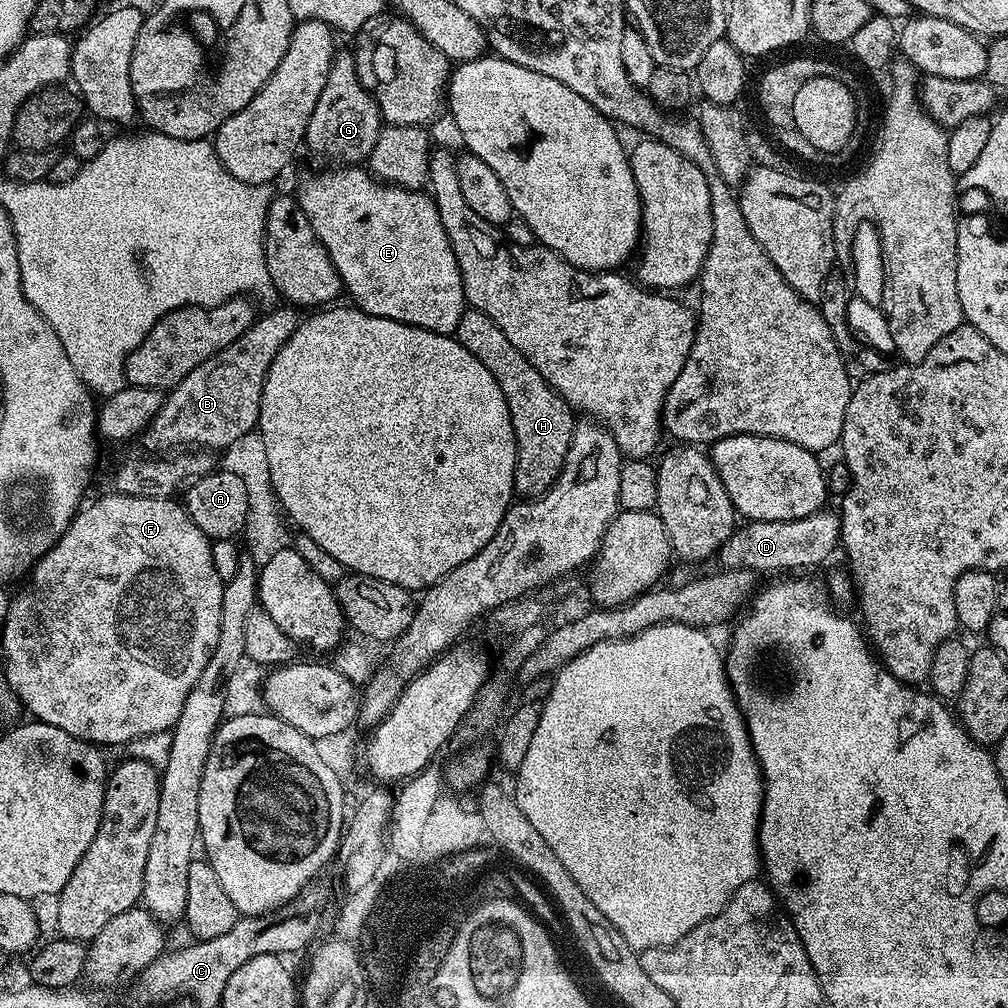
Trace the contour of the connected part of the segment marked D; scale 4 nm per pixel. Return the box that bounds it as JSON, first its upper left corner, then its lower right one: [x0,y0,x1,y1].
[718,510,840,574]

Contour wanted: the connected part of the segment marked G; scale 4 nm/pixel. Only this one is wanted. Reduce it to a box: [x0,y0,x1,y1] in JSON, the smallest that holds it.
[307,51,381,166]

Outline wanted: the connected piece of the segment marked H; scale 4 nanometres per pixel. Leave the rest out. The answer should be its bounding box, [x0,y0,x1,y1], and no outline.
[455,307,578,498]

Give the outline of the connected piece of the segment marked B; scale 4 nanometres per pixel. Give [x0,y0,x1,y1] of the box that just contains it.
[141,307,300,454]

